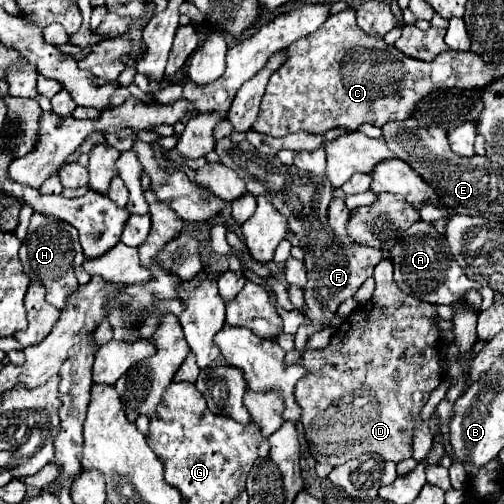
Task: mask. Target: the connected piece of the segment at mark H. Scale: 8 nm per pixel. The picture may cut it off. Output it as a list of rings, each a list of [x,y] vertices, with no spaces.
[[[34,213],[28,235],[20,247],[20,261],[30,281],[38,281],[46,287],[46,301],[52,303],[58,311],[64,311],[64,307],[68,307],[68,297],[78,287],[74,267],[84,263],[84,253],[78,243],[78,231],[60,219]]]

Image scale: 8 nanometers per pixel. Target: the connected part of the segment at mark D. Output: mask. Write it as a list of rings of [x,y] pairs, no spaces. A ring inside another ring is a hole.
[[[386,259],[376,265],[374,279],[374,295],[340,323],[328,347],[320,351],[306,351],[302,358],[302,365],[308,367],[308,375],[304,375],[304,379],[296,385],[296,401],[302,407],[302,425],[314,459],[330,463],[332,467],[364,453],[376,453],[392,463],[410,459],[412,431],[422,421],[420,411],[430,393],[446,377],[444,367],[440,367],[440,351],[436,351],[436,347],[444,343],[438,335],[440,329],[434,323],[434,317],[438,315],[436,307],[400,291],[392,279],[392,263]],[[324,367],[334,367],[336,375],[326,377]],[[352,371],[362,371],[362,375],[354,377]]]

